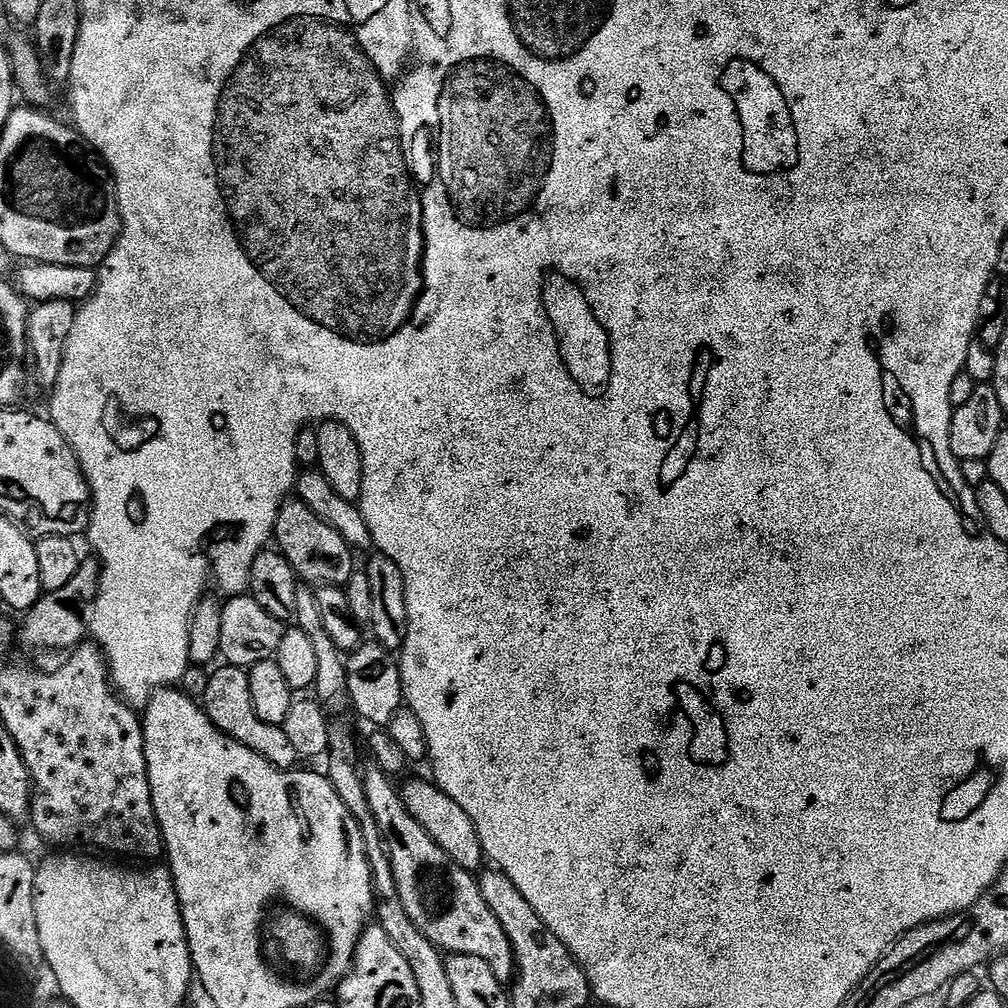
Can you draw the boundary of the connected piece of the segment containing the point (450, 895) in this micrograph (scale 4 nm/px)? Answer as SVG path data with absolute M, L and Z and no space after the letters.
M375 766L369 768L364 772L366 802L370 802L374 822L378 822L378 830L388 848L394 882L398 884L398 898L402 898L410 922L414 922L414 926L418 926L441 953L482 958L482 962L494 970L494 978L498 978L500 984L511 985L516 959L510 938L506 938L506 930L502 930L502 922L494 918L490 906L486 906L479 879L455 864L446 850L442 850L442 846L438 846L438 842L434 842L434 838L430 838L430 834L426 834L420 823L404 809L404 797L401 789L392 785L395 784L393 777Z

